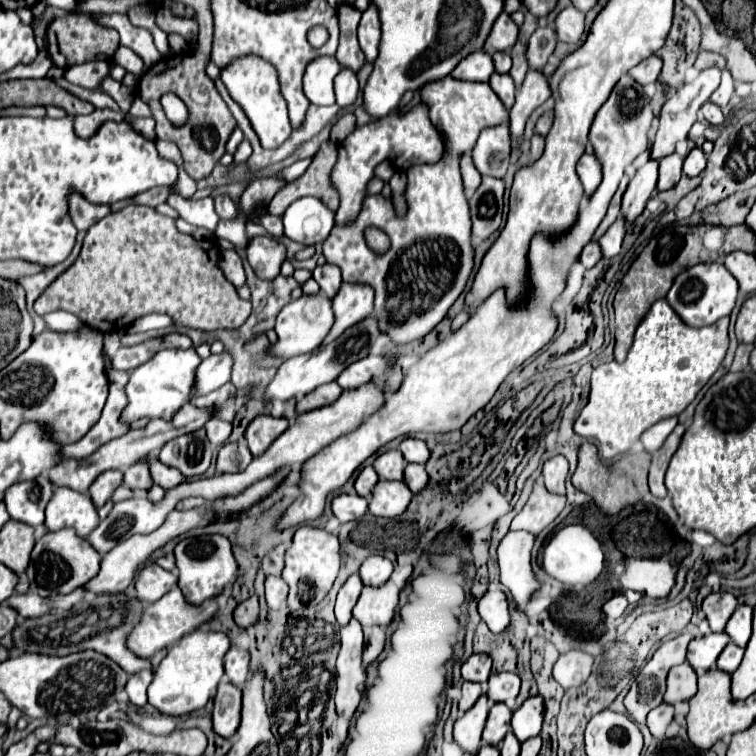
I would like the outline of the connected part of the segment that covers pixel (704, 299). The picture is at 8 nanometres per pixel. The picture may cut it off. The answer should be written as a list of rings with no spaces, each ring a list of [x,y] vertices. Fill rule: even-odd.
[[[700,263],[686,271],[682,271],[676,279],[672,289],[668,291],[666,299],[672,309],[682,317],[684,323],[690,327],[704,327],[716,323],[720,317],[732,313],[738,295],[738,281],[734,275],[724,267],[724,263]]]

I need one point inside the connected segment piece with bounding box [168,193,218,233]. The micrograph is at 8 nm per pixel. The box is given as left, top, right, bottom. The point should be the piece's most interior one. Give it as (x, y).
(200, 212)

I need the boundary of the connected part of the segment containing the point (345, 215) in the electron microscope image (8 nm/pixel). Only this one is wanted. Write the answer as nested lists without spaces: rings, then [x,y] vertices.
[[[418,103],[406,113],[390,113],[384,119],[356,127],[338,149],[338,163],[332,171],[332,183],[340,193],[340,207],[336,211],[336,225],[348,225],[356,219],[362,199],[366,197],[366,183],[374,177],[374,167],[382,161],[390,161],[396,171],[406,171],[416,163],[436,163],[442,157],[442,135],[428,119],[428,109]]]

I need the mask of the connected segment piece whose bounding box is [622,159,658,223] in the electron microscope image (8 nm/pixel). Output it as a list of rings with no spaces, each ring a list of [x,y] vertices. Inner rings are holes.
[[[654,159],[646,161],[630,179],[626,193],[622,197],[622,215],[628,223],[632,223],[644,211],[646,201],[656,189],[656,179],[658,179],[658,161]]]

